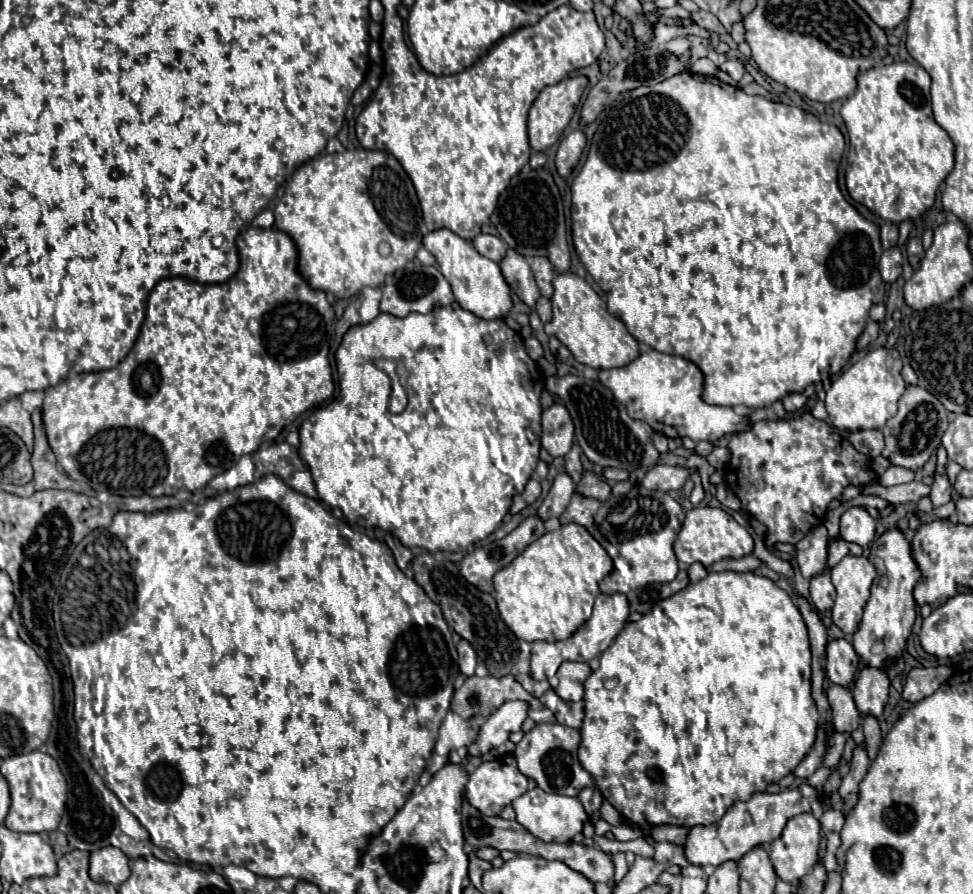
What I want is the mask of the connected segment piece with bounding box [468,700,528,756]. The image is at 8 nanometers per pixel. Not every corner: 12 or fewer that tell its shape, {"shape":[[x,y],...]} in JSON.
{"shape":[[502,704],[482,724],[468,756],[488,754],[520,730],[528,704]]}

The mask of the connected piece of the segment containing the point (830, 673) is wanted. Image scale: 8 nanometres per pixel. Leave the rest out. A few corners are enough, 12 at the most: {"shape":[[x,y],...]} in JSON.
{"shape":[[848,640],[826,646],[826,676],[848,688],[860,668]]}

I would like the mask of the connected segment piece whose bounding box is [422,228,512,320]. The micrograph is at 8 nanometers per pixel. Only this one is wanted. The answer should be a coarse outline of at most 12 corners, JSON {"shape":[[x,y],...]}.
{"shape":[[448,228],[422,236],[464,310],[504,318],[510,288],[496,262]]}

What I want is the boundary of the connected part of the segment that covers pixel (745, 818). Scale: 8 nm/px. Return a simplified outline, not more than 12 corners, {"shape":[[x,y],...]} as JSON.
{"shape":[[810,784],[754,792],[718,826],[690,828],[686,858],[720,866],[770,846],[786,822],[812,812]]}

